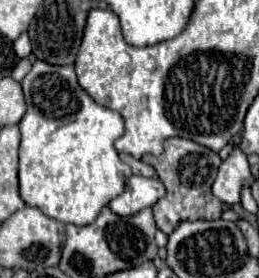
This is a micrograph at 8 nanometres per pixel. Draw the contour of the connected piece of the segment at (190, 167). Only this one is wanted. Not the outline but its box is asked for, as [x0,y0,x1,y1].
[142,137,222,235]

